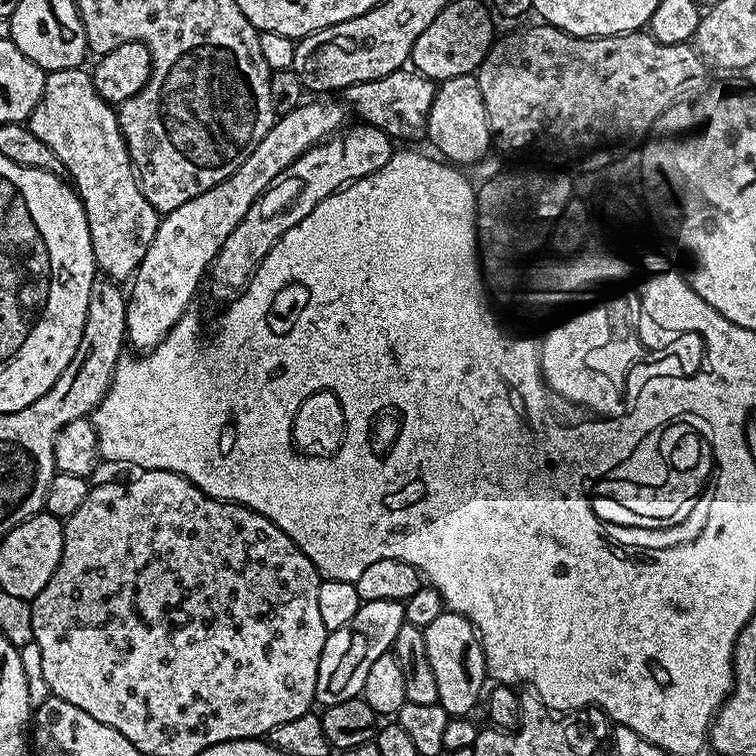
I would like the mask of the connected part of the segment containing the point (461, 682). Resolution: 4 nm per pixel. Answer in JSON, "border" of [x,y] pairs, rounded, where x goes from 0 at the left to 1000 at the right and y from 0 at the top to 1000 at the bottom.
{"border":[[[589,808],[560,831],[563,844],[563,865],[569,869],[569,881],[574,885],[574,897],[579,906],[579,923],[594,948],[623,948],[630,930],[636,930],[642,914],[640,899],[647,898],[640,861],[630,831],[604,810]]]}

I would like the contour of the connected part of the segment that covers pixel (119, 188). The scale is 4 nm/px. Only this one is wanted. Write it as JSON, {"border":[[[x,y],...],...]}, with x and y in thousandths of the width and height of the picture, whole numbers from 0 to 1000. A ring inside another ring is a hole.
{"border":[[[89,90],[60,99],[56,130],[38,151],[34,163],[48,181],[56,183],[56,188],[61,188],[61,193],[77,204],[86,229],[91,234],[95,231],[94,242],[114,283],[128,356],[155,373],[179,365],[188,341],[193,341],[193,331],[198,331],[198,320],[204,320],[204,310],[214,286],[204,278],[204,272],[198,272],[198,267],[193,267],[193,257],[188,257],[185,239],[180,237],[180,224],[169,202],[169,190],[159,171],[155,144],[138,134],[130,119],[124,119],[122,99],[115,91]]]}

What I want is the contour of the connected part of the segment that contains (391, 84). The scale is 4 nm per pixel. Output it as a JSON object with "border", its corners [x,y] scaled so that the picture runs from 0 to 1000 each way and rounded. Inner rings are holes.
{"border":[[[530,93],[511,103],[489,108],[474,108],[454,118],[452,132],[462,144],[476,152],[475,157],[484,164],[504,169],[520,187],[550,185],[566,173],[569,140],[577,128],[578,112],[549,93]]]}

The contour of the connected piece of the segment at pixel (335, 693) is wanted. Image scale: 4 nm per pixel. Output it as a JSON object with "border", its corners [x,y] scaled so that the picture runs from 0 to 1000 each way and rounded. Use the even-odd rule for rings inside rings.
{"border":[[[528,794],[478,798],[474,812],[468,812],[458,828],[437,836],[431,854],[426,854],[426,870],[421,876],[418,931],[433,934],[476,921],[484,907],[489,881],[495,881],[499,870],[505,870],[505,865],[517,858],[521,844],[526,844],[526,833],[532,833],[534,824],[534,800]]]}

